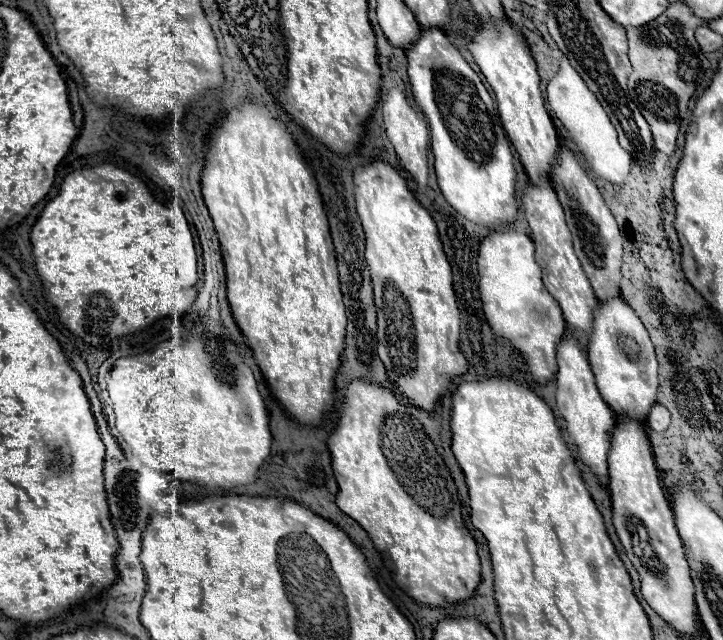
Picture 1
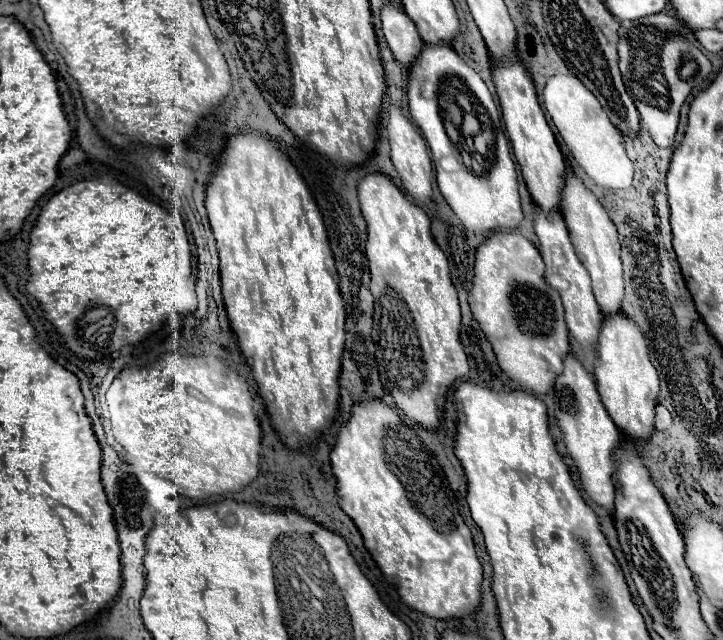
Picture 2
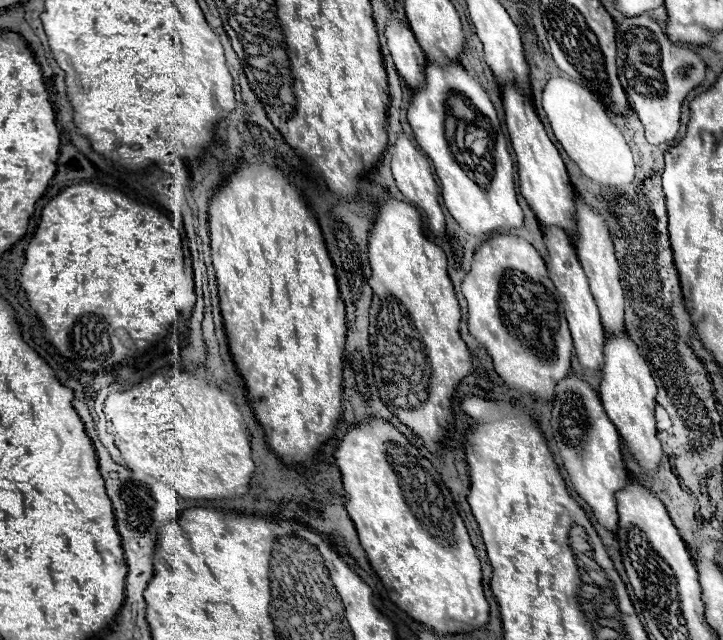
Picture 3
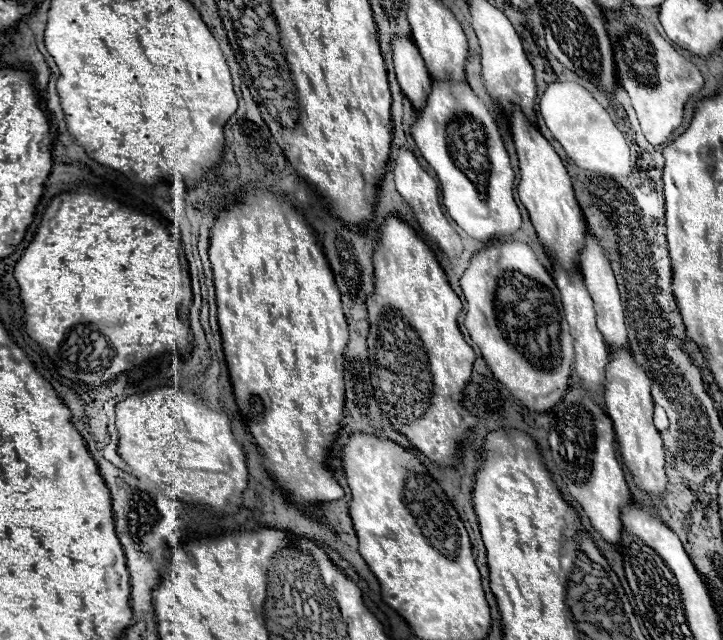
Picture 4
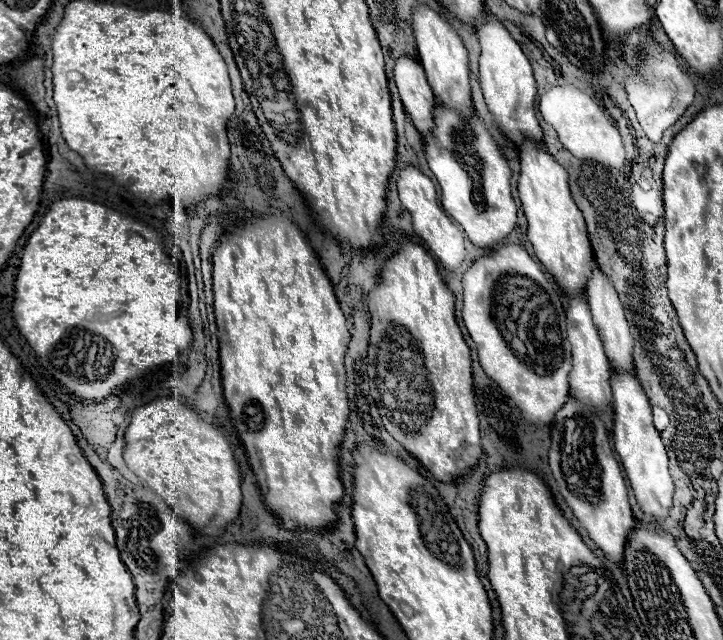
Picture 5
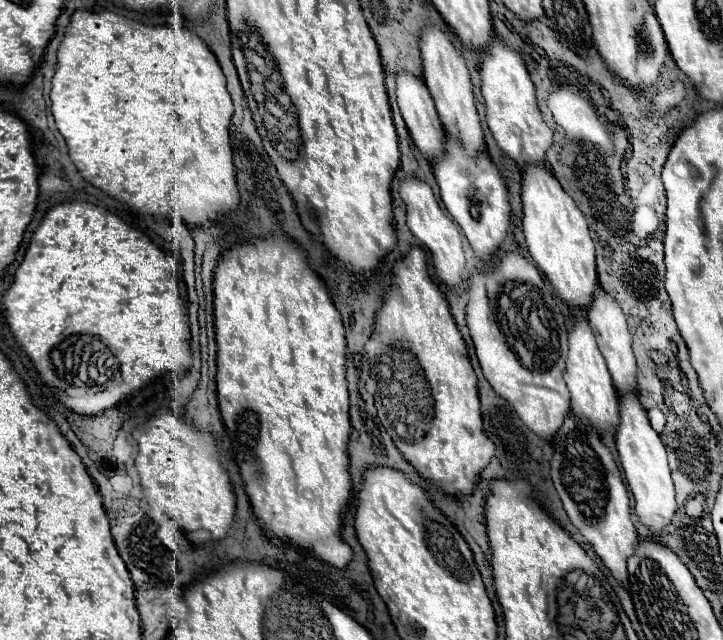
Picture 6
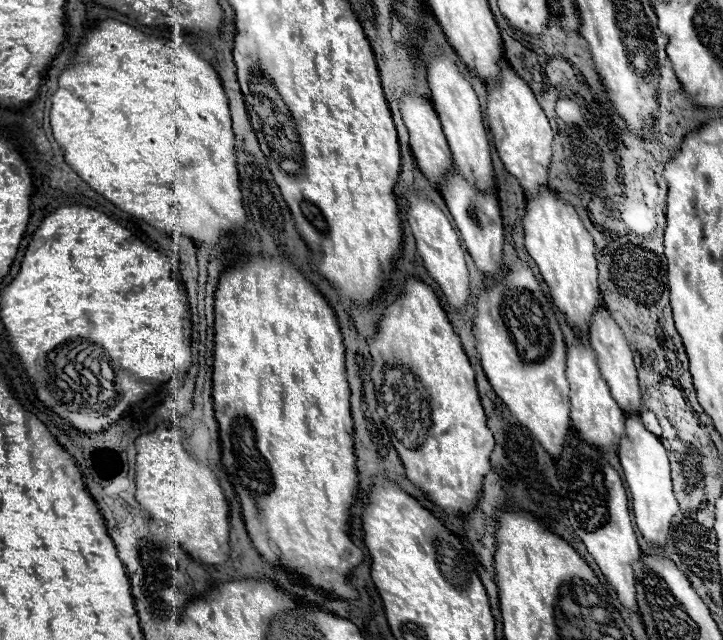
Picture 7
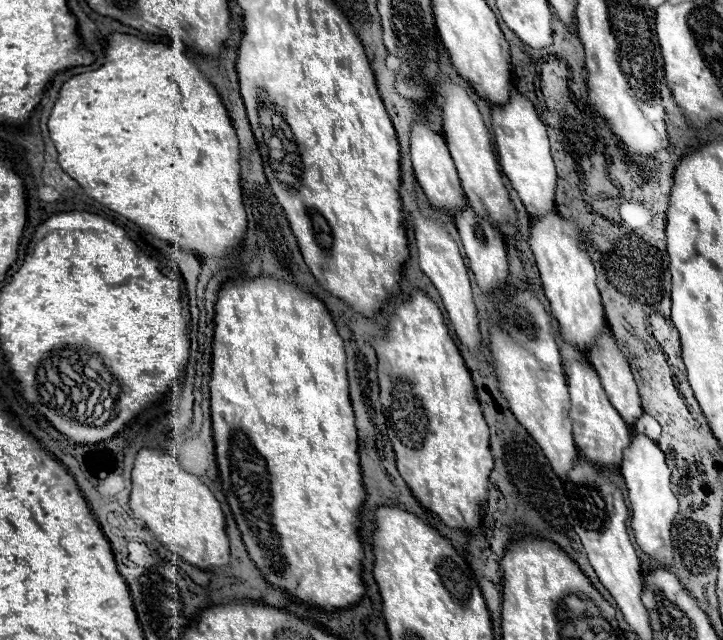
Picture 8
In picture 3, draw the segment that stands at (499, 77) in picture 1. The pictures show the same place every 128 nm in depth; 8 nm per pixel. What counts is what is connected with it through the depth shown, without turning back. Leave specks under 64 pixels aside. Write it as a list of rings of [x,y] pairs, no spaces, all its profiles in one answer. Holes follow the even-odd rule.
[[[502,88],[502,102],[506,110],[506,128],[510,134],[510,142],[518,160],[518,176],[520,176],[520,192],[532,212],[536,214],[542,226],[558,226],[566,232],[568,240],[576,240],[576,204],[574,204],[574,188],[568,180],[566,166],[550,142],[544,124],[540,122],[532,102],[528,96],[520,94],[518,88]]]

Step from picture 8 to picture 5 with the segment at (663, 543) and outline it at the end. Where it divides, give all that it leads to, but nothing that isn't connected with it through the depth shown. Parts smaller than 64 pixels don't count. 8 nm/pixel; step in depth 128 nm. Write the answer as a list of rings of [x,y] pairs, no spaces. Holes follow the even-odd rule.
[[[614,374],[612,376],[614,394],[614,448],[620,454],[624,472],[634,490],[636,502],[644,514],[654,520],[664,520],[672,508],[674,482],[668,472],[666,448],[660,440],[660,432],[652,426],[652,406],[634,374]]]

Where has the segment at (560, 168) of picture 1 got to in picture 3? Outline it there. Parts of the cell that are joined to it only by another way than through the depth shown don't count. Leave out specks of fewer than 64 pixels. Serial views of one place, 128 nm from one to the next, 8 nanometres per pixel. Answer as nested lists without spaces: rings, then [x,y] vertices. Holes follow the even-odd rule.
[[[576,196],[576,222],[578,222],[578,238],[574,242],[578,260],[588,276],[592,296],[600,308],[600,318],[604,320],[604,330],[608,334],[620,334],[624,332],[624,294],[618,278],[618,260],[614,256],[614,246],[608,234],[606,222],[584,204],[580,196]]]

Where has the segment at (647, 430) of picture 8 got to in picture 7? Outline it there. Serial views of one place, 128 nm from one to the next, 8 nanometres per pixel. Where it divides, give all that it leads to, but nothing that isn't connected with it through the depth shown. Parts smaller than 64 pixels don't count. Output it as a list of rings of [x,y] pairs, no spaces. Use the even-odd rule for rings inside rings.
[[[642,412],[640,414],[640,420],[642,420],[642,424],[652,432],[652,434],[656,434],[656,436],[660,436],[662,434],[662,430],[660,430],[660,424],[658,424],[658,420],[656,420],[656,416],[652,414],[652,412]]]

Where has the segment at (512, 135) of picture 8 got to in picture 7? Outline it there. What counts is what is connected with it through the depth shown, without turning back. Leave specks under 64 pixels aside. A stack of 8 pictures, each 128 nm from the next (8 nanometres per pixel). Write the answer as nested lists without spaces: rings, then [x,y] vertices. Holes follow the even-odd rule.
[[[502,60],[500,62],[500,82],[496,86],[488,86],[488,124],[494,136],[494,144],[504,168],[518,180],[524,188],[526,198],[534,198],[540,194],[542,186],[548,186],[548,170],[550,170],[550,144],[552,130],[546,114],[538,106],[528,84],[512,70],[512,66]]]

